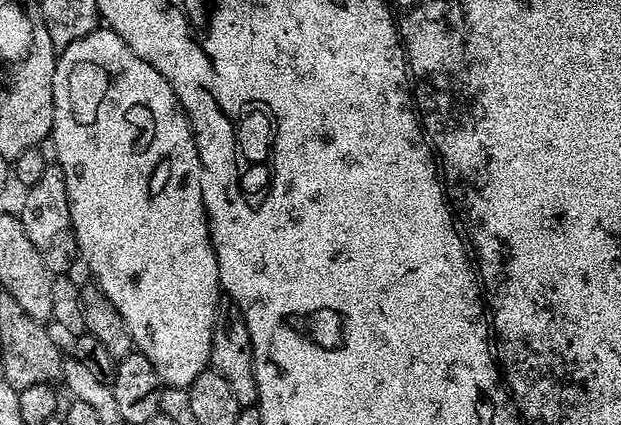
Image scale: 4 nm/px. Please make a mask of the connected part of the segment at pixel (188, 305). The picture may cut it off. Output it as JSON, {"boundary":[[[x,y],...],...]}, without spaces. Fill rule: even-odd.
{"boundary":[[[99,27],[83,39],[75,39],[65,49],[60,50],[55,75],[53,76],[53,137],[58,151],[57,164],[65,176],[67,199],[71,211],[71,223],[77,240],[77,252],[80,260],[85,260],[87,268],[93,272],[92,280],[101,288],[103,295],[115,303],[115,311],[123,315],[127,331],[131,331],[133,348],[138,353],[147,355],[159,375],[162,386],[171,389],[188,389],[199,374],[210,368],[211,331],[217,314],[219,300],[219,267],[213,250],[213,241],[209,238],[209,216],[205,213],[203,191],[201,190],[201,160],[197,154],[197,144],[193,138],[193,128],[189,126],[189,114],[183,111],[171,83],[151,67],[143,63],[139,55],[115,31],[108,27]]]}

